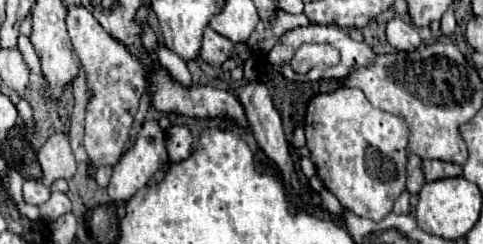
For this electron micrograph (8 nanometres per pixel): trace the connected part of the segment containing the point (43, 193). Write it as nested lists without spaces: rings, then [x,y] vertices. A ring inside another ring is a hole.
[[[26,180],[26,182],[24,182],[24,200],[26,200],[28,204],[40,206],[40,204],[44,204],[48,198],[50,198],[48,186],[44,186],[44,184],[38,182],[38,180]]]

